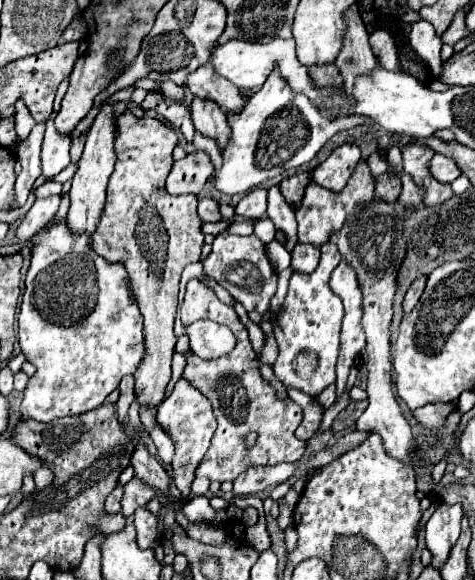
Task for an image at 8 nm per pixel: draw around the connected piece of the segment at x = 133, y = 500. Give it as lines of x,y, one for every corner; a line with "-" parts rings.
133,478
123,486
123,500
121,500
121,512
123,516
131,516
139,506
145,506
155,496
155,490
147,484
143,484
139,478

